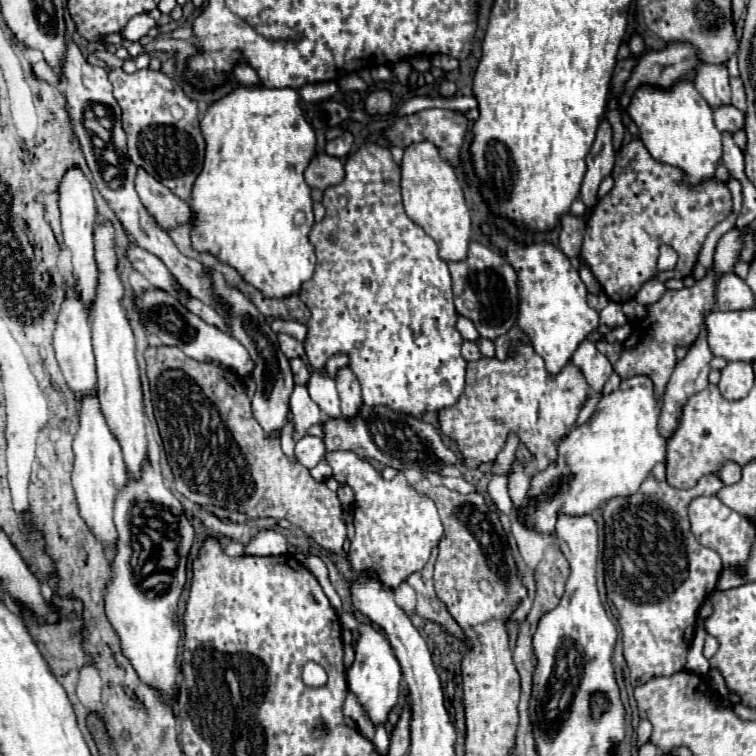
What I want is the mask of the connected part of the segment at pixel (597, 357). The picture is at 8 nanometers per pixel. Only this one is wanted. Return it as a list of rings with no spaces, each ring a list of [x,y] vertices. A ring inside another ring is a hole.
[[[584,341],[580,343],[580,347],[574,351],[572,355],[572,363],[576,367],[580,367],[580,371],[584,373],[588,385],[592,387],[592,391],[602,391],[604,383],[608,381],[608,377],[614,373],[610,361],[600,353],[596,351],[594,343],[592,341]]]

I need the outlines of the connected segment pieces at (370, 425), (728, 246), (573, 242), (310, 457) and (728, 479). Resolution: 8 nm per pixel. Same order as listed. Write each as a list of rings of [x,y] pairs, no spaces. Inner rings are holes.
[[[362,407],[360,415],[352,421],[346,419],[330,419],[324,425],[324,441],[328,451],[336,449],[354,449],[356,453],[364,455],[366,459],[378,461],[382,465],[394,467],[398,471],[406,471],[410,467],[418,467],[424,475],[438,473],[442,465],[454,465],[456,455],[442,443],[440,433],[410,415],[394,413],[388,407]]]
[[[730,229],[716,245],[716,253],[714,253],[714,271],[716,277],[730,273],[734,269],[734,263],[738,261],[738,253],[742,249],[742,241],[740,241],[740,229]]]
[[[572,213],[564,215],[560,219],[560,249],[564,251],[566,257],[578,257],[580,255],[580,247],[582,247],[582,237],[584,237],[584,227],[586,227],[586,219],[584,217],[576,217]]]
[[[306,435],[296,443],[296,459],[306,469],[316,467],[324,457],[324,441],[320,437]]]
[[[726,463],[720,471],[718,471],[718,477],[726,483],[726,485],[732,485],[732,483],[738,483],[740,481],[740,473],[742,473],[742,467],[738,463]]]

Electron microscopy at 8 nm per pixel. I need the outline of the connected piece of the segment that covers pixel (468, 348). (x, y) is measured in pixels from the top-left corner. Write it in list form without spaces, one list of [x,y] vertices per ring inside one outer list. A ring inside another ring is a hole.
[[[464,341],[462,343],[462,357],[466,361],[478,361],[482,357],[482,353],[480,353],[480,349],[478,349],[478,345],[474,341]]]

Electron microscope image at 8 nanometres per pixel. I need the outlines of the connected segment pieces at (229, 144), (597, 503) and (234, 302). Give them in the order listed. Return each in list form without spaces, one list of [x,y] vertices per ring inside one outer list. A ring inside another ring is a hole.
[[[238,87],[206,109],[200,129],[206,141],[206,157],[190,197],[190,207],[196,211],[196,219],[190,223],[192,247],[198,253],[212,253],[222,263],[234,267],[246,283],[268,297],[284,299],[288,295],[298,295],[302,283],[312,279],[312,261],[316,259],[308,239],[314,223],[312,197],[304,181],[304,171],[316,149],[316,135],[302,115],[298,93],[294,89]],[[298,211],[306,213],[306,221],[300,227],[294,223]]]
[[[636,375],[630,379],[624,379],[620,387],[604,395],[592,417],[584,423],[572,429],[560,443],[556,443],[556,463],[548,465],[544,471],[538,471],[532,477],[532,495],[536,495],[536,511],[532,511],[532,519],[528,519],[528,527],[540,535],[552,533],[554,535],[554,525],[558,515],[590,515],[598,507],[602,507],[608,499],[612,497],[628,497],[638,491],[642,481],[648,477],[652,467],[660,461],[666,459],[666,441],[658,433],[658,413],[660,413],[660,403],[656,401],[652,381],[644,375]]]
[[[210,271],[214,279],[214,289],[216,293],[230,305],[230,315],[232,315],[232,335],[248,349],[254,361],[252,369],[252,379],[256,381],[256,393],[252,397],[252,413],[254,419],[262,425],[264,433],[268,437],[280,437],[282,429],[288,423],[288,411],[290,411],[290,393],[294,389],[292,381],[292,371],[286,355],[278,347],[276,333],[270,329],[266,317],[252,305],[248,297],[244,297],[238,289],[232,289],[226,285],[224,277],[218,271]]]

